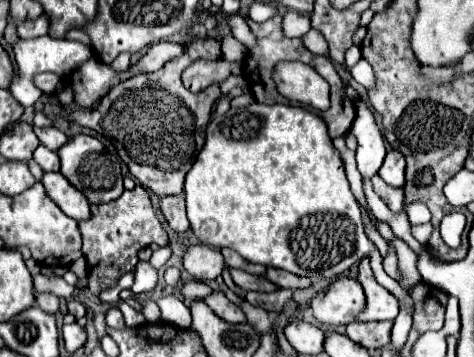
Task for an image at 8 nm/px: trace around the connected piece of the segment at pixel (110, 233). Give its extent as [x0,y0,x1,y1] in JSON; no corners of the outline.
[78,186,168,294]

